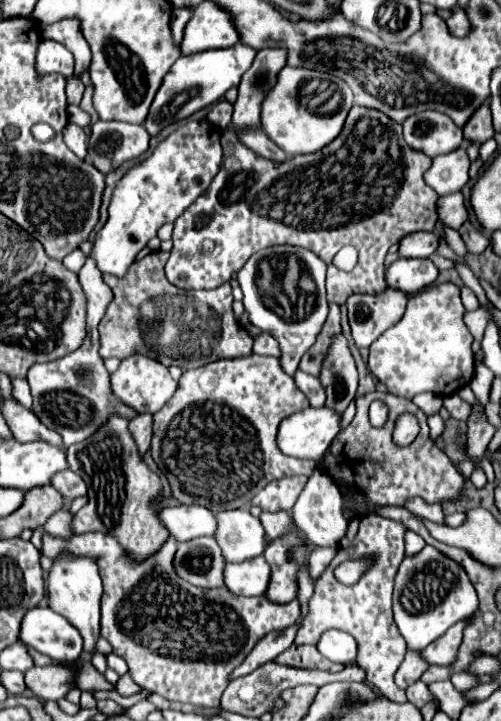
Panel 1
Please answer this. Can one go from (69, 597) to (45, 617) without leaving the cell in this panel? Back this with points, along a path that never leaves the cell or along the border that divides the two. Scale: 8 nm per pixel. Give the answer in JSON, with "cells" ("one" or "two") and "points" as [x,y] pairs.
{"cells":"two","points":[[49,606],[50,609],[63,615],[78,629],[83,639],[83,652]]}

